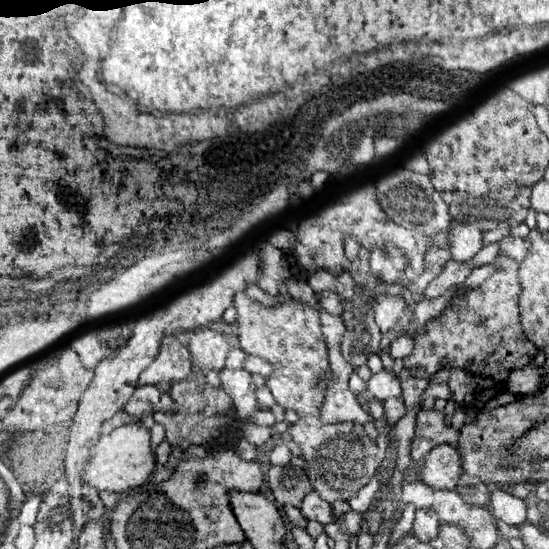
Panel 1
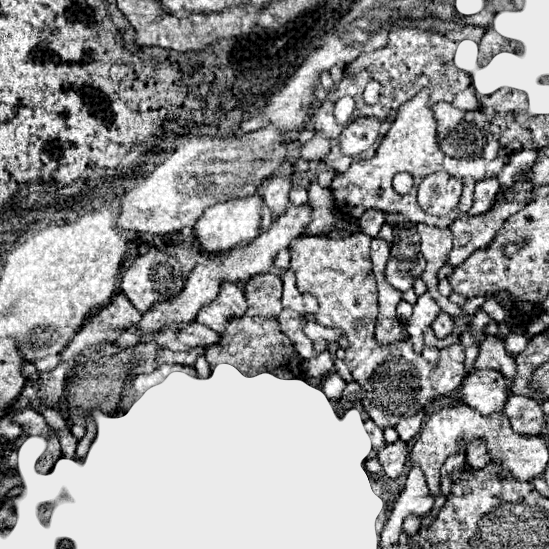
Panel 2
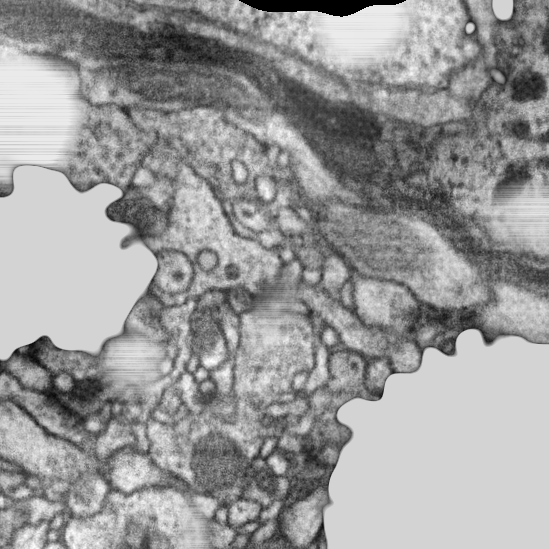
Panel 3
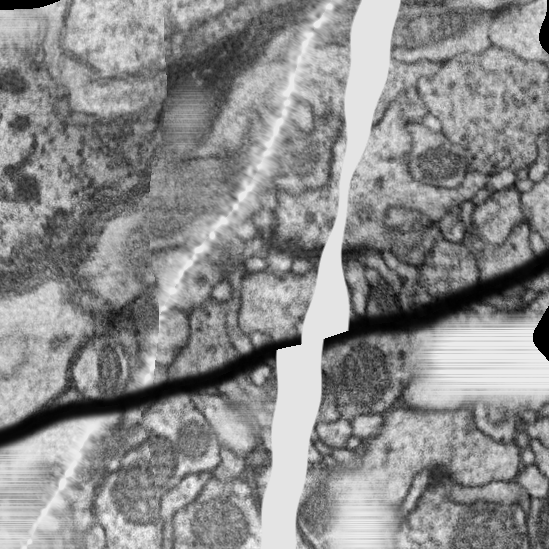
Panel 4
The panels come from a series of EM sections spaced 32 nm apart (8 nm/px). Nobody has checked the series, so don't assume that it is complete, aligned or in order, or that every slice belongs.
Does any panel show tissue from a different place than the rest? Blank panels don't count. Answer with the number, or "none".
none

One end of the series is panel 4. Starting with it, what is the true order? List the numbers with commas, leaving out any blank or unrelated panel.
4, 3, 2, 1

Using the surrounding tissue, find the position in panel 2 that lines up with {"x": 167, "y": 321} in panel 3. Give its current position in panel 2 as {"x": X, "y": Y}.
{"x": 444, "y": 243}

